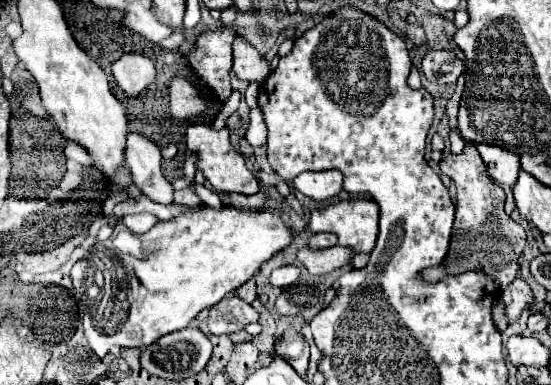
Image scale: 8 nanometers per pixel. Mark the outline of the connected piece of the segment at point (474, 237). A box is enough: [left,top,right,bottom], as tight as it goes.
[432,142,526,288]

